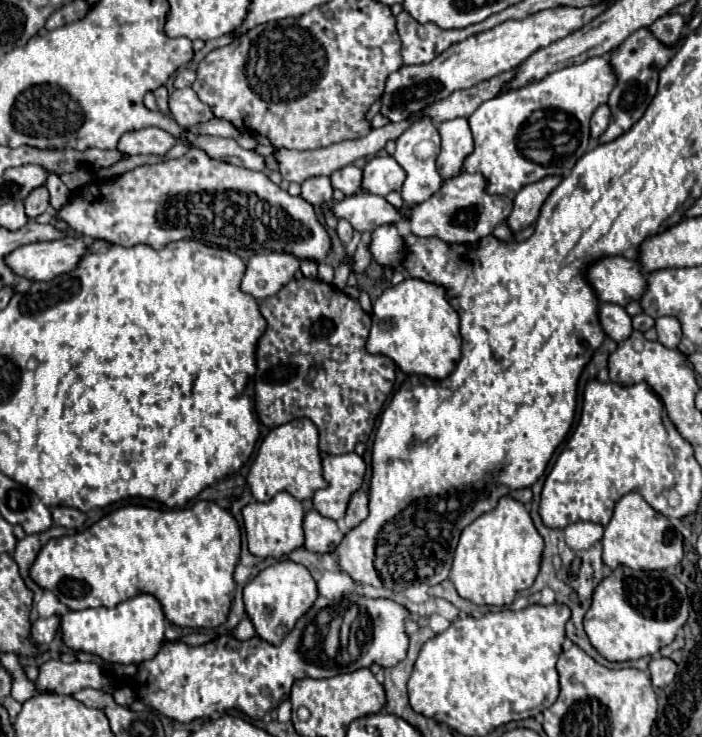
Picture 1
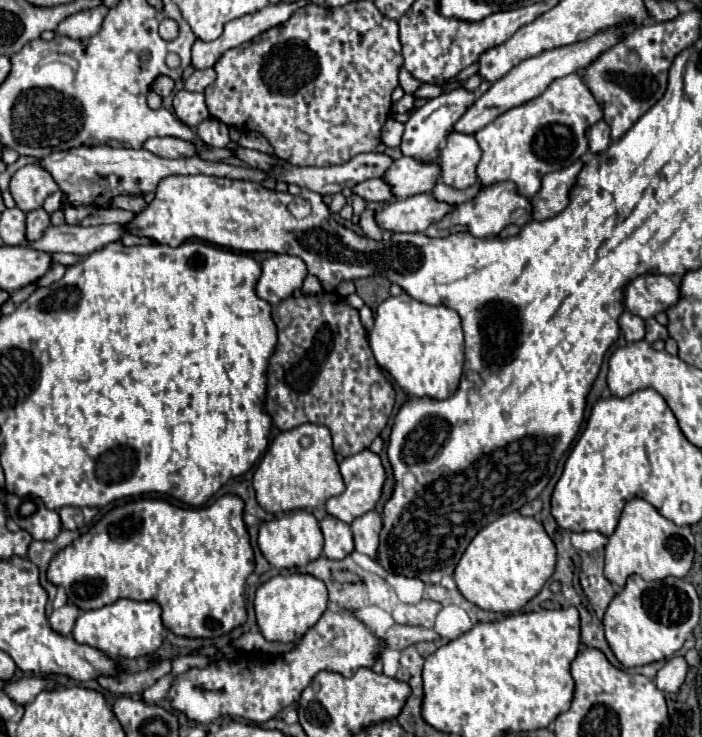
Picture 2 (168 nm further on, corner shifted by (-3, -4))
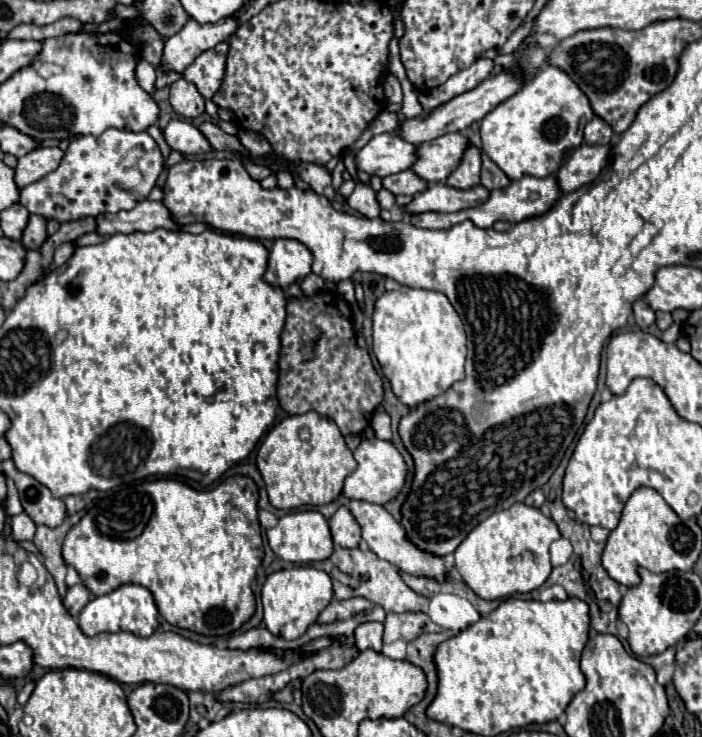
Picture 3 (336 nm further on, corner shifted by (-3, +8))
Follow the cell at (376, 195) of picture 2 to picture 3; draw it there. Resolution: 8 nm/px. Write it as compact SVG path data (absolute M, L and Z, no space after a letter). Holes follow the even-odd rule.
M405 170L383 178L383 188L391 190L397 196L399 194L415 196L417 192L421 192L421 188L427 188L427 180L421 180L421 176L417 176L413 170Z

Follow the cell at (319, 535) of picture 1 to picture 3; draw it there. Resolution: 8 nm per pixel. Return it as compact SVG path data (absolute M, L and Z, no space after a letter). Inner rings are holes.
M341 506L333 518L329 520L329 526L331 526L331 536L333 536L333 542L337 546L343 546L343 548L357 548L359 542L361 542L361 528L357 524L357 520L353 518L353 514Z

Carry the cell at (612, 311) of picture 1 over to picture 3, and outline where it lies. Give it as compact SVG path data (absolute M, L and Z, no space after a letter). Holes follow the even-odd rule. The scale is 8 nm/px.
M641 298L641 300L637 300L637 302L633 304L633 312L635 312L635 322L637 322L643 330L649 328L651 324L655 324L655 310L649 308L649 304L645 302L645 298Z

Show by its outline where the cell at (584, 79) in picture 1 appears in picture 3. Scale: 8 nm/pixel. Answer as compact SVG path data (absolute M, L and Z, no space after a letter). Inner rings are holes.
M547 64L517 94L495 106L481 120L483 150L511 180L521 176L545 178L565 164L567 150L583 144L583 128L593 116L589 100L579 86L563 70Z

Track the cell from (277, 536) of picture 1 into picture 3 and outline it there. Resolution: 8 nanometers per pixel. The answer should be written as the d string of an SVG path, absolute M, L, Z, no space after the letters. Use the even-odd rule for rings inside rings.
M317 510L291 512L291 514L279 518L279 524L275 528L267 530L267 540L269 540L269 546L277 558L283 558L283 560L295 562L295 564L325 560L333 554L333 540L331 540L331 532L329 532L329 522Z

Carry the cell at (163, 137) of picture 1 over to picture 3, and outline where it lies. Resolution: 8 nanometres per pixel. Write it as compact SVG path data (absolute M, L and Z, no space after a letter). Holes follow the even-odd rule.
M171 120L169 126L163 130L163 136L171 146L171 150L177 150L185 156L207 154L211 150L211 144L207 142L207 138L185 120Z

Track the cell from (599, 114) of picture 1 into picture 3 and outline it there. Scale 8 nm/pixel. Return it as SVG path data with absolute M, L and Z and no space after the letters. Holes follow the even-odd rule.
M595 116L587 126L585 126L585 144L589 146L597 146L597 144L609 144L613 136L611 126L601 120L599 116Z

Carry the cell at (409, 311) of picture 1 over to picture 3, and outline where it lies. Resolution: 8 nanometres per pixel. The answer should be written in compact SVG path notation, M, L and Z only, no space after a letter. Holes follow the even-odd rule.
M401 286L395 292L385 292L375 302L373 354L379 360L393 394L409 408L433 400L449 390L453 382L465 378L465 342L463 322L441 292Z

